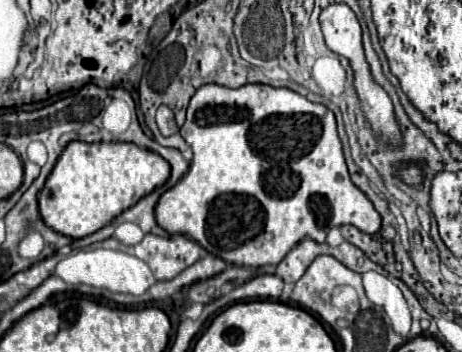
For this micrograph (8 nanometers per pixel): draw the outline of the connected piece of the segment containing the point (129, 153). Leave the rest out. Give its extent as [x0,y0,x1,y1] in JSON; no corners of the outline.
[39,142,171,238]

